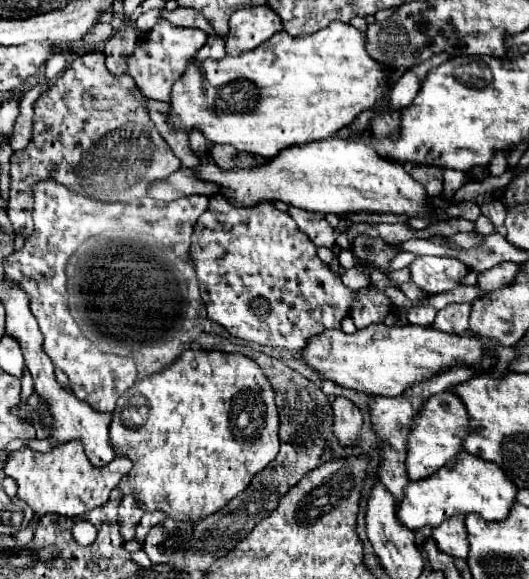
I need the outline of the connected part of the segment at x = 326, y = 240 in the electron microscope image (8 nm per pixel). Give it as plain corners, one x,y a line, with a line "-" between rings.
289,207
287,213
295,219
297,227
299,227
305,235
309,235
309,239
311,239
317,247
329,247
329,249
331,249
331,247
335,245
335,231
333,231
333,227
327,223
325,215
317,215
317,213
309,215
309,211
293,211
293,207

